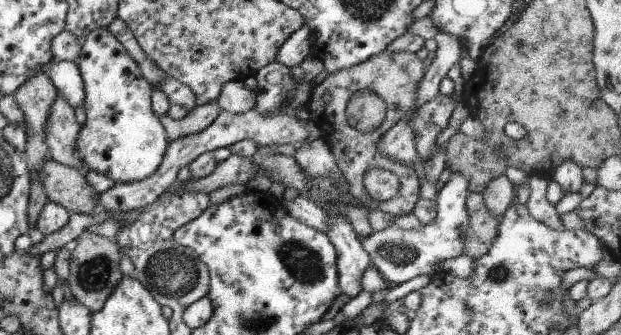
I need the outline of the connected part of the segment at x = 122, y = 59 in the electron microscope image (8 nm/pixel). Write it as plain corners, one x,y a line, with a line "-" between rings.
107,29
92,30
81,40
80,53
75,63
85,93
82,102
84,124
78,130
74,142
74,153
82,162
82,166
86,171
108,176
113,184
132,183
151,176
161,164
169,142
159,117
150,107
153,88
143,78
137,63

